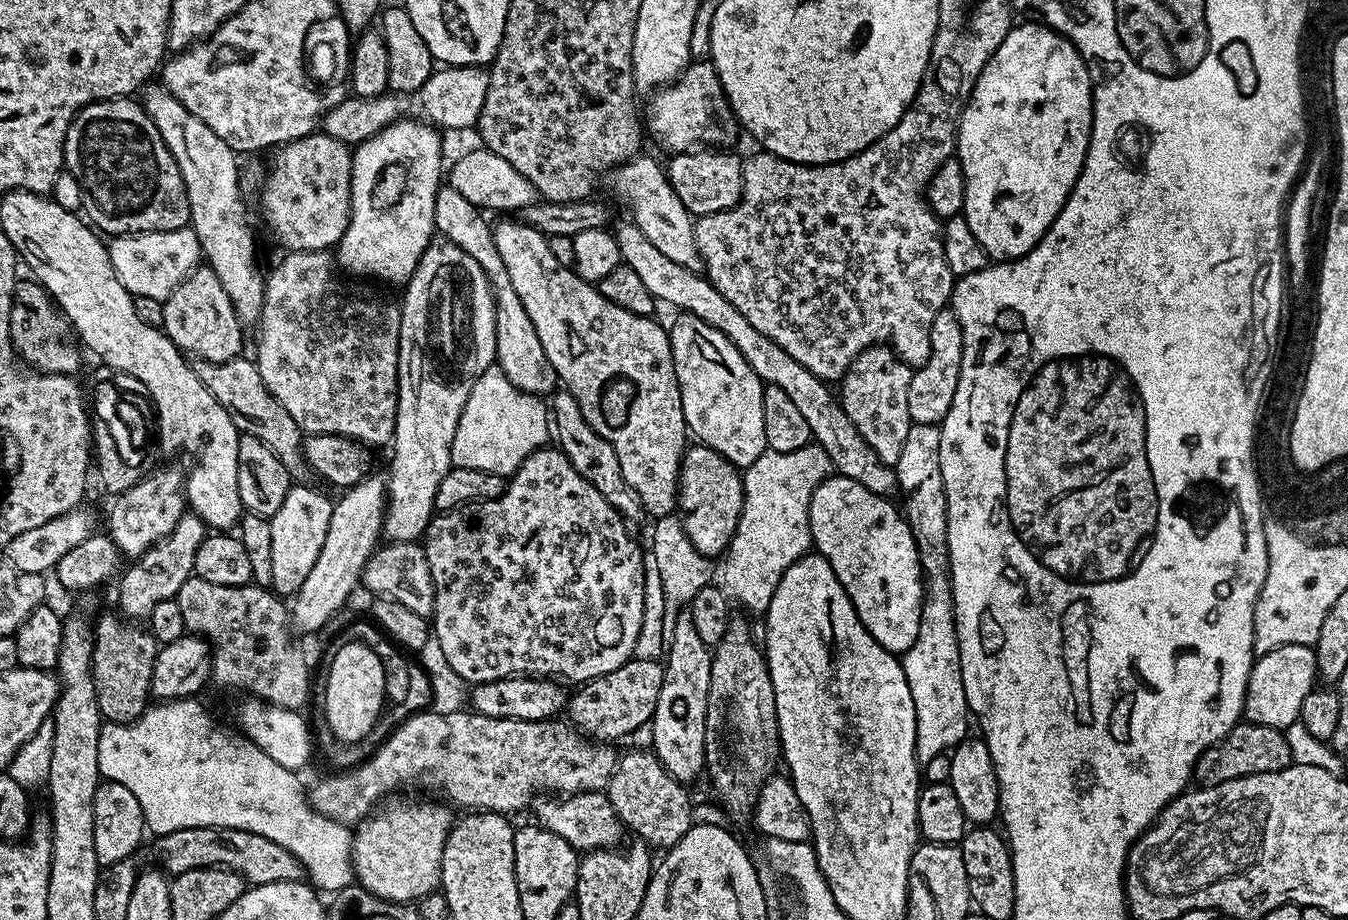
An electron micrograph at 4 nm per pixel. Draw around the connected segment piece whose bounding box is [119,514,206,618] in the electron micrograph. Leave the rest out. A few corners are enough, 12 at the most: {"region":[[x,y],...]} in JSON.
{"region":[[185,514],[120,580],[125,617],[146,618],[194,575],[206,525]]}

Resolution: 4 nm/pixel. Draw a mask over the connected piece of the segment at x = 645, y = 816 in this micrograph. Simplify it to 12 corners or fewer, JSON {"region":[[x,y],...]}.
{"region":[[651,750],[619,757],[606,795],[649,849],[692,829],[689,789]]}

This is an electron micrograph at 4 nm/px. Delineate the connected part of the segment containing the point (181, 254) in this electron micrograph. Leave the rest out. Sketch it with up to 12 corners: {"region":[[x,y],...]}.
{"region":[[191,226],[108,244],[134,298],[165,301],[202,260]]}

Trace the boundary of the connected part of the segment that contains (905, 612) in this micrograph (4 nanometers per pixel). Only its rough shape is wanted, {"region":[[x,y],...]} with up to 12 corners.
{"region":[[833,474],[808,524],[888,652],[918,638],[925,583],[887,496]]}

